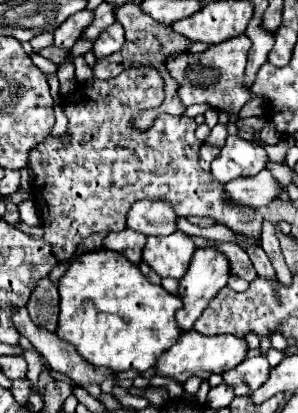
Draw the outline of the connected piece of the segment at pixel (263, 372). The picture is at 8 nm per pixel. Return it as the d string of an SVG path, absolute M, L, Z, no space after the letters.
M254 356L254 358L246 358L236 368L224 372L222 378L226 384L234 388L236 396L246 396L266 382L268 372L270 372L268 360L262 356Z

